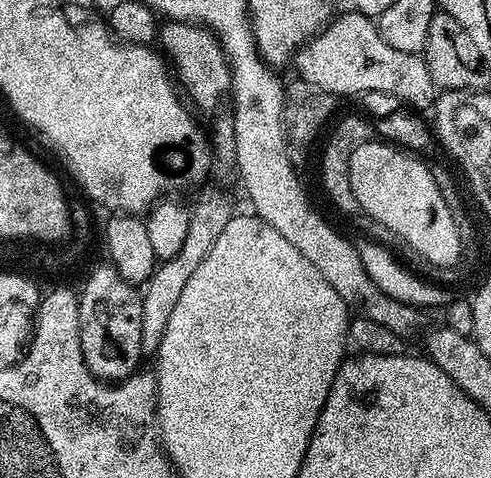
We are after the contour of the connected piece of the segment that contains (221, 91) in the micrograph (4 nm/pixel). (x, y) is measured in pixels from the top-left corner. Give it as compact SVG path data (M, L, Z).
M169 22L166 25L166 28L164 25L159 32L159 48L175 73L176 83L183 92L185 87L186 97L189 95L207 114L212 113L218 102L226 99L231 92L229 63L217 42L217 37L208 28L199 24Z

